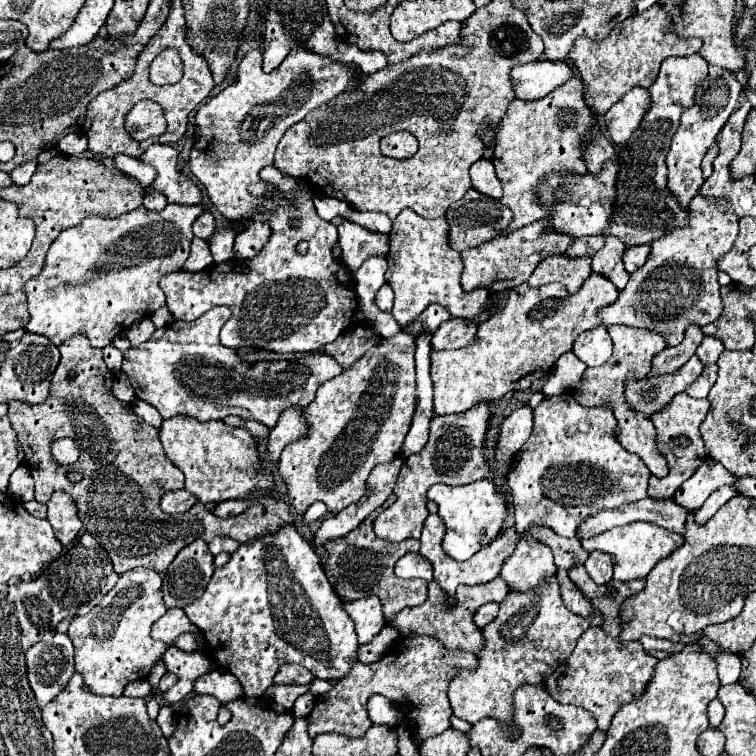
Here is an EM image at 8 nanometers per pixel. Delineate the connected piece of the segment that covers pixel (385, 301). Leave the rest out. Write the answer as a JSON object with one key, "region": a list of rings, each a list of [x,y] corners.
{"region":[[[383,285],[383,287],[379,289],[375,303],[377,303],[377,307],[379,307],[381,311],[391,313],[391,305],[393,305],[393,293],[391,293],[391,287],[389,287],[389,285]]]}

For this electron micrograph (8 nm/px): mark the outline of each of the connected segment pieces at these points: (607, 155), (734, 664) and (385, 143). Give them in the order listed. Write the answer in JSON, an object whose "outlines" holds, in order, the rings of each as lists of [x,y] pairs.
{"outlines":[[[[597,133],[585,147],[585,163],[591,173],[599,173],[599,169],[603,169],[603,165],[613,157],[615,157],[615,147],[609,139],[603,137],[603,133]]],[[[723,653],[717,657],[717,669],[721,685],[736,683],[741,673],[741,659],[733,653]]],[[[391,133],[387,137],[383,137],[381,141],[381,153],[393,159],[405,159],[405,157],[413,157],[417,153],[419,143],[415,141],[415,135],[411,133]]]]}

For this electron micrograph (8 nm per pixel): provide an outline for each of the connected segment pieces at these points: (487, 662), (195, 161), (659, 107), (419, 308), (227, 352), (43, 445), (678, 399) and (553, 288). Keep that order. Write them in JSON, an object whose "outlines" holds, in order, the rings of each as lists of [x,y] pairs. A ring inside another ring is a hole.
{"outlines":[[[[555,577],[527,593],[509,593],[501,601],[499,615],[487,627],[483,627],[485,647],[477,655],[477,671],[457,669],[457,675],[449,685],[453,715],[469,723],[477,723],[483,717],[511,721],[511,697],[517,687],[523,683],[543,683],[547,677],[551,677],[551,673],[573,653],[577,639],[587,627],[589,621],[585,617],[571,613],[563,605]]],[[[297,45],[271,73],[263,73],[263,49],[245,53],[239,61],[233,85],[209,97],[195,113],[195,129],[199,131],[199,137],[195,137],[189,157],[191,173],[205,185],[209,199],[221,215],[227,219],[251,219],[257,205],[279,191],[275,183],[263,181],[259,173],[263,167],[273,165],[275,147],[283,133],[309,111],[317,109],[317,105],[335,99],[347,89],[355,89],[361,77],[363,73],[351,63],[319,57],[305,45]],[[249,183],[263,183],[267,195],[249,195]]],[[[699,53],[687,57],[669,57],[667,61],[663,61],[657,81],[649,87],[653,103],[647,115],[643,117],[639,129],[617,153],[615,163],[619,167],[619,181],[617,181],[617,201],[613,213],[615,225],[609,227],[607,235],[619,237],[629,247],[651,243],[663,237],[665,233],[687,225],[689,221],[689,209],[683,209],[677,197],[667,189],[665,155],[669,153],[671,137],[675,135],[683,111],[695,105],[695,93],[697,87],[707,77],[707,67],[709,67],[707,61],[703,61]]],[[[405,209],[393,221],[389,239],[391,239],[391,249],[387,253],[389,269],[385,273],[385,279],[395,291],[393,317],[401,325],[401,329],[413,323],[431,303],[439,303],[451,315],[473,317],[481,313],[481,309],[489,299],[489,293],[483,287],[473,289],[471,293],[461,289],[459,277],[463,273],[463,261],[461,261],[461,255],[449,247],[447,217],[429,221],[419,217],[415,211]]],[[[217,305],[203,313],[195,321],[173,321],[161,329],[155,329],[149,341],[143,343],[143,349],[131,347],[123,353],[121,371],[129,377],[135,395],[147,403],[151,403],[163,419],[171,419],[175,415],[189,415],[199,421],[223,419],[227,415],[237,415],[243,419],[255,419],[267,425],[269,429],[275,427],[279,415],[287,407],[307,407],[315,399],[315,391],[325,381],[337,377],[341,373],[341,365],[337,365],[325,353],[307,353],[295,361],[259,361],[259,363],[245,363],[239,359],[235,349],[225,349],[219,341],[219,329],[229,321],[231,309]]],[[[75,335],[73,339],[65,341],[59,345],[61,351],[61,361],[53,373],[51,379],[51,393],[47,401],[39,405],[27,405],[27,401],[9,401],[9,413],[7,417],[11,419],[13,429],[17,431],[17,439],[25,451],[25,463],[35,479],[35,499],[39,503],[47,503],[53,491],[65,491],[73,497],[77,505],[79,519],[85,525],[85,531],[91,533],[103,549],[107,549],[109,559],[113,563],[113,569],[117,573],[125,573],[135,567],[149,567],[155,571],[165,571],[175,555],[189,543],[195,541],[195,537],[203,541],[211,541],[215,535],[221,537],[231,537],[239,543],[251,541],[269,529],[277,529],[285,523],[291,523],[291,509],[285,501],[279,501],[275,505],[251,505],[245,509],[241,515],[223,519],[217,517],[211,509],[205,505],[193,505],[191,511],[185,511],[181,515],[167,515],[159,509],[159,499],[163,493],[181,489],[183,487],[183,473],[171,465],[171,461],[165,457],[161,441],[159,441],[159,429],[147,425],[135,411],[131,403],[119,401],[113,395],[113,373],[107,369],[103,361],[103,351],[95,349],[89,345],[89,341],[83,335]],[[61,437],[71,437],[81,449],[81,457],[75,465],[71,467],[59,467],[55,461],[51,461],[49,453],[49,441],[51,439],[61,439]],[[69,471],[79,471],[83,473],[83,479],[73,483],[67,479]]],[[[679,393],[673,397],[673,401],[663,411],[651,415],[651,421],[657,429],[657,445],[669,463],[669,475],[663,479],[657,479],[657,481],[649,481],[649,497],[655,497],[655,499],[673,497],[673,493],[679,489],[679,485],[685,479],[689,479],[695,473],[695,469],[705,461],[707,455],[703,449],[701,433],[699,433],[699,423],[703,423],[707,409],[709,409],[707,399],[693,399],[685,393]]],[[[591,273],[577,293],[567,293],[559,283],[535,289],[523,283],[511,289],[505,309],[479,325],[479,337],[473,345],[431,353],[435,413],[463,413],[477,401],[495,401],[509,391],[529,389],[535,379],[549,373],[563,353],[573,349],[579,333],[601,325],[597,309],[611,305],[617,295],[615,285],[599,273]]]]}

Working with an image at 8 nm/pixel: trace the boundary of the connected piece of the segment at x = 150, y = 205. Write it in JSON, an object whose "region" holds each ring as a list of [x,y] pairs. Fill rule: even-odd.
{"region":[[[151,191],[151,193],[145,193],[145,199],[143,199],[143,205],[151,211],[163,211],[163,207],[167,205],[167,199],[157,193],[157,191]]]}

